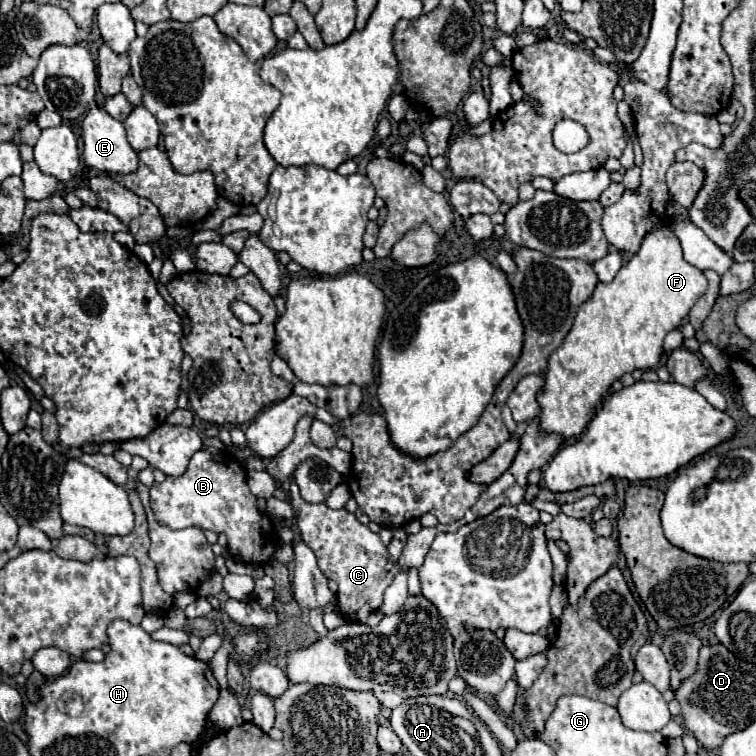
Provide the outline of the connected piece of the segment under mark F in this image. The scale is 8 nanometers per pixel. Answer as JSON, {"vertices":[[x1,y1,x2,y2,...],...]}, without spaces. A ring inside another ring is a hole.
{"vertices":[[664,226,660,230,654,230,652,234,646,234,640,250,630,258,626,266,620,268,616,278,610,284,604,282,596,284,594,294,580,306,562,346,550,354,546,374,542,376,544,386,538,392,538,404,540,404,538,430,544,434,558,434,564,440,578,438,584,432,588,418,592,418,596,406,600,404,598,400,602,400,608,394,614,380,618,380,624,372,654,370,658,366,662,356,664,336,672,328,680,326,682,318,690,312,696,298,704,294,704,290,706,290,704,274,682,258,680,242,670,228]]}

